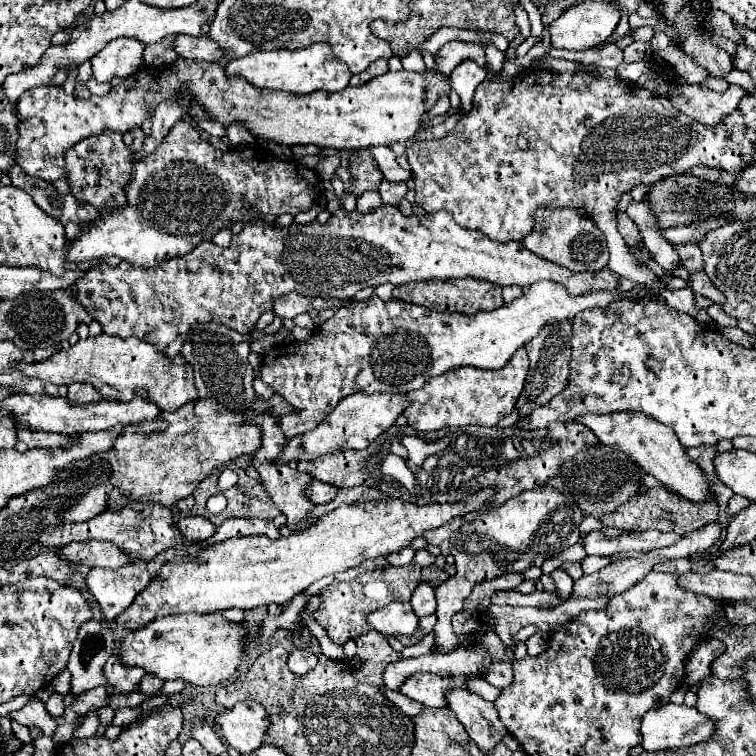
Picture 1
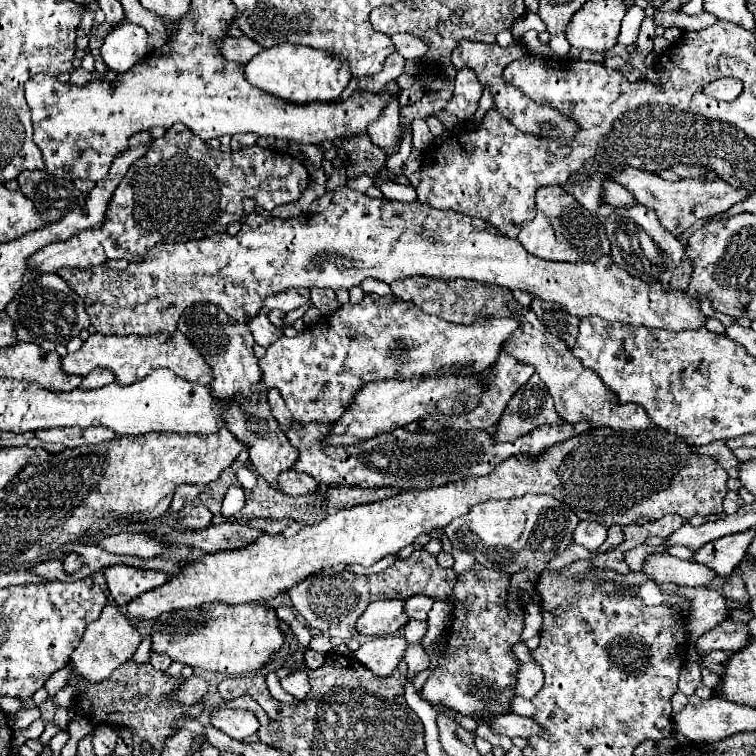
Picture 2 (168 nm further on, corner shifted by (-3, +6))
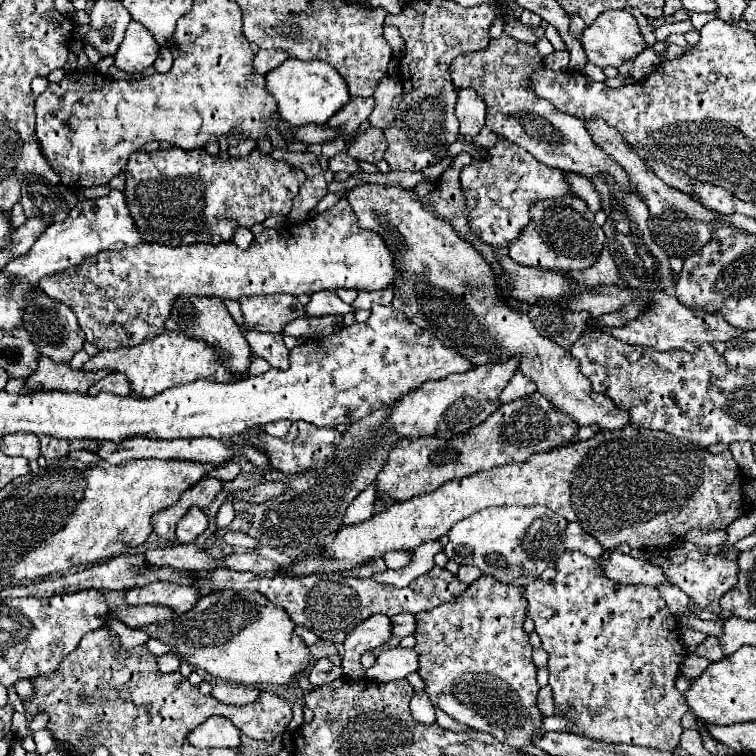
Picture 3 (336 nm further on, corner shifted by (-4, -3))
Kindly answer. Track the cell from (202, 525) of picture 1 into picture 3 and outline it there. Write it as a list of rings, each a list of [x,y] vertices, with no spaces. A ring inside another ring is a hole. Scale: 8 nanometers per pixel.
[[[192,506],[182,518],[180,518],[180,522],[178,522],[178,526],[176,526],[176,538],[178,538],[178,542],[194,542],[200,534],[204,534],[204,530],[208,528],[208,518],[206,518],[206,514],[200,510],[200,508],[196,508],[196,506]]]

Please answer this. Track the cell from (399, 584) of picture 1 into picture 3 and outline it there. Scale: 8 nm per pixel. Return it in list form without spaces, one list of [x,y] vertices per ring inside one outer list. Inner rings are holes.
[[[434,566],[428,574],[416,578],[406,588],[396,588],[390,584],[374,582],[372,578],[344,578],[340,572],[330,574],[312,574],[312,576],[288,576],[278,574],[272,578],[260,578],[252,572],[232,572],[228,568],[220,570],[196,570],[196,578],[200,578],[200,596],[220,592],[220,590],[252,590],[264,594],[268,600],[276,602],[286,610],[286,614],[292,618],[294,624],[300,624],[314,632],[320,640],[342,644],[348,632],[354,630],[360,622],[370,618],[372,614],[400,614],[400,612],[426,612],[442,602],[452,602],[456,596],[460,596],[466,588],[464,582],[460,582],[452,572],[446,568]]]

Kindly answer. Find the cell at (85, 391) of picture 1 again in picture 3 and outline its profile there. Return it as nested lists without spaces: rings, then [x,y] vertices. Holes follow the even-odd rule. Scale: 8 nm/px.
[[[108,374],[108,376],[104,376],[102,380],[98,380],[96,384],[92,384],[90,386],[90,390],[88,390],[88,394],[90,396],[96,396],[96,394],[100,394],[100,392],[112,392],[112,394],[118,394],[118,396],[128,396],[130,394],[130,384],[128,384],[128,380],[126,380],[126,376],[124,374]]]

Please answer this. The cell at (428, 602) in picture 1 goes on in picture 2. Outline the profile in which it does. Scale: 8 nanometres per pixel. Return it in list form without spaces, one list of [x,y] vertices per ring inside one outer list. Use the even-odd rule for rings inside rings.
[[[411,597],[405,601],[405,613],[409,619],[419,619],[419,621],[427,621],[427,613],[433,605],[431,597]]]

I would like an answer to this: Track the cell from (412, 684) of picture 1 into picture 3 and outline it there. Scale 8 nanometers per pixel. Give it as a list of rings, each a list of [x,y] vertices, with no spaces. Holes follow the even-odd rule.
[[[486,574],[468,586],[456,602],[446,602],[430,612],[416,614],[416,650],[420,654],[418,674],[426,682],[426,694],[430,702],[444,710],[450,718],[466,724],[474,730],[488,732],[502,744],[522,748],[530,744],[532,736],[542,734],[540,710],[536,708],[536,694],[540,690],[536,682],[536,666],[530,658],[532,646],[524,632],[524,616],[528,612],[524,588],[502,584]]]

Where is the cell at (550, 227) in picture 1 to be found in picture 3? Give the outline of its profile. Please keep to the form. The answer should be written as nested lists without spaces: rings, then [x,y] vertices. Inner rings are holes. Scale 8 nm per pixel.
[[[554,198],[538,200],[530,208],[530,224],[522,230],[520,238],[510,244],[510,258],[522,266],[534,266],[556,272],[576,272],[592,266],[602,254],[604,232],[594,222],[594,214],[580,198]]]

